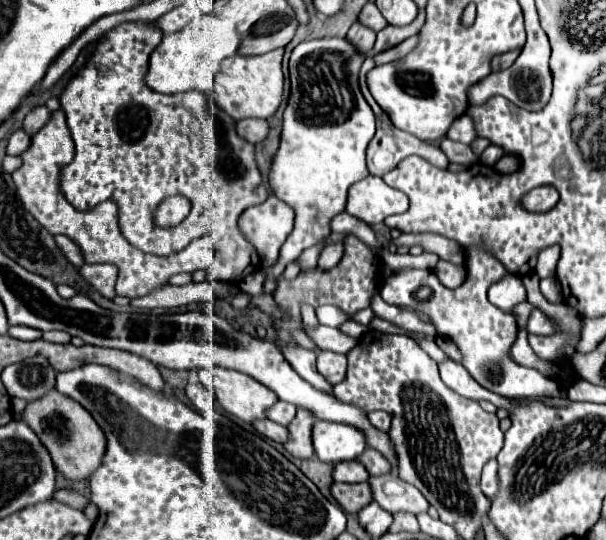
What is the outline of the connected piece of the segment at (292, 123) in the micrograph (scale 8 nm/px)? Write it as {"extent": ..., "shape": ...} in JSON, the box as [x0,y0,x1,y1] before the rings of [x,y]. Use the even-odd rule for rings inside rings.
{"extent":[270,37,376,269],"shape":[[[322,37],[322,39],[302,41],[300,45],[294,47],[290,55],[292,93],[288,107],[284,111],[280,151],[276,153],[276,159],[270,169],[270,185],[274,189],[274,195],[286,201],[296,211],[296,223],[292,235],[286,239],[284,247],[280,249],[280,259],[276,261],[278,269],[284,269],[306,247],[316,245],[330,235],[330,219],[344,211],[350,185],[354,185],[356,181],[368,175],[366,147],[374,135],[376,121],[374,121],[374,111],[366,103],[358,85],[358,71],[364,57],[366,55],[360,53],[346,37]]]}

